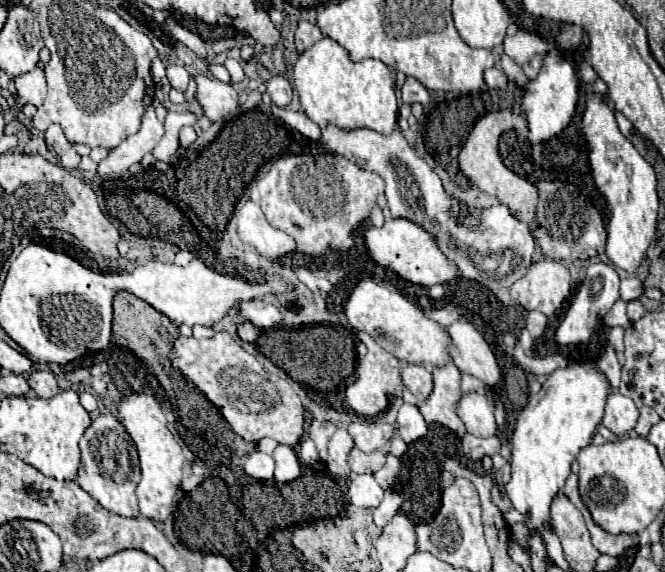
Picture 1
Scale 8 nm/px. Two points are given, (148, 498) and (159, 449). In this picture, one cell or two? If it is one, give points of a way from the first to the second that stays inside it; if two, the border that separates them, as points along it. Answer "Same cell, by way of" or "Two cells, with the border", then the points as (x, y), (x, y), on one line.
Same cell, by way of (157, 474)

